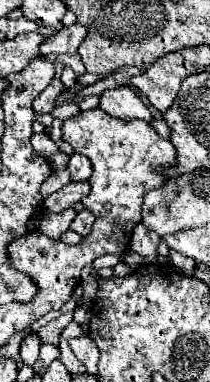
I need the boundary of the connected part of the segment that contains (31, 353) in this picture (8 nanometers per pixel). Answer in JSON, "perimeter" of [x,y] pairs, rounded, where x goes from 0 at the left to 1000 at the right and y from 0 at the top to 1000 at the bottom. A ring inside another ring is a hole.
{"perimeter":[[[171,874],[124,880],[95,895],[95,937],[105,937],[105,953],[152,958],[171,948],[171,937],[181,937],[181,911],[190,911],[190,885]]]}

